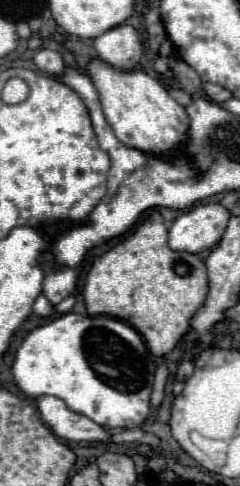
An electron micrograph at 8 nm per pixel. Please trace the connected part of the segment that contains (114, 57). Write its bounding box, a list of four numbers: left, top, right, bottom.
[93,25,143,69]

